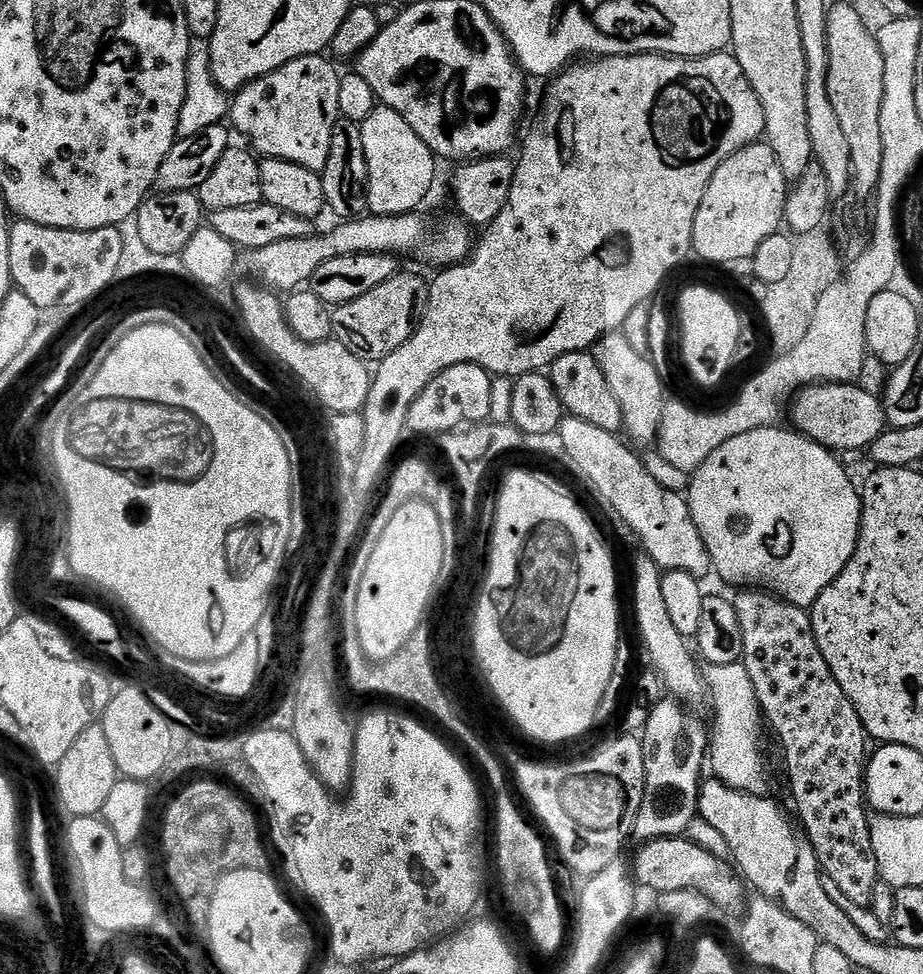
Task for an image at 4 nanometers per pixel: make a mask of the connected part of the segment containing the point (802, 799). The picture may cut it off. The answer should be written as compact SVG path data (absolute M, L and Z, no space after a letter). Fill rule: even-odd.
M767 590L737 592L740 593L736 596L736 608L734 604L734 620L739 636L741 632L740 640L744 643L743 671L751 681L767 727L769 724L780 735L784 760L788 763L788 780L792 783L792 800L800 814L803 835L816 851L827 879L837 884L842 894L850 897L855 904L871 905L872 889L878 883L878 865L874 831L868 821L870 808L866 803L866 761L870 756L870 747L864 723L834 678L818 642L812 637L811 615Z

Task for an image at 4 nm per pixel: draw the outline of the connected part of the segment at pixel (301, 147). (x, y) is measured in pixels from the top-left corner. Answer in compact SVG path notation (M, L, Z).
M324 54L300 57L235 93L230 104L231 127L248 136L247 143L261 157L287 160L289 164L302 166L309 173L329 167L332 127L340 116L338 86L341 73L336 72L335 66L326 57Z

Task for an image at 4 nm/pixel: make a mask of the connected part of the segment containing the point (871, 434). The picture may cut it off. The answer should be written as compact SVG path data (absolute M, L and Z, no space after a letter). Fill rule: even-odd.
M856 382L851 383L816 383L810 384L805 388L801 388L798 392L796 392L794 399L790 404L790 412L792 408L792 420L794 423L795 431L810 437L814 442L818 442L822 445L823 448L831 450L833 453L841 454L840 452L848 451L852 452L855 448L860 448L860 450L867 450L870 445L872 445L875 440L879 438L882 433L886 430L886 413L884 411L884 405L882 403L881 397L879 396L871 396L866 392L866 390L860 388L859 384Z

